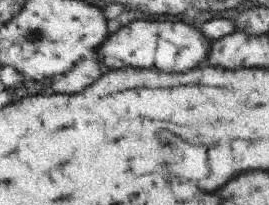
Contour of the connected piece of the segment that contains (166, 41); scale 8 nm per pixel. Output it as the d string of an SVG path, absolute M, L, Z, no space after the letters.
M135 20L131 24L127 24L125 28L117 30L115 34L111 34L103 46L99 48L99 58L101 64L107 68L159 68L163 72L183 72L189 68L195 68L199 64L204 64L211 48L211 39L203 37L203 31L199 31L199 24L192 23L187 26L185 22L147 22L147 20Z

